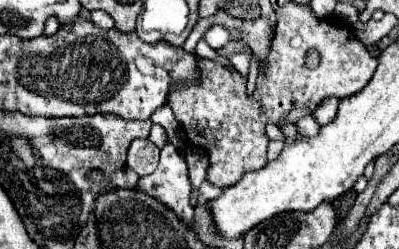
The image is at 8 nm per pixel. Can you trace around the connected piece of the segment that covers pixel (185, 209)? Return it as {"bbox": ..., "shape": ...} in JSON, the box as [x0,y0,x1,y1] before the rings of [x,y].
{"bbox":[136,144,194,222],"shape":[[[166,144],[160,150],[158,168],[154,174],[140,178],[136,190],[158,198],[186,222],[190,222],[194,216],[194,208],[190,204],[192,184],[188,176],[188,164],[184,160],[184,154],[178,152],[172,144]]]}

